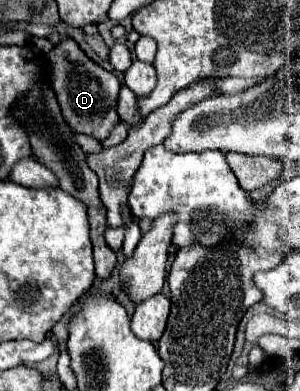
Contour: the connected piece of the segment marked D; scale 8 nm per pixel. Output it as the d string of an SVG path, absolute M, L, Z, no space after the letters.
M72 39L60 41L60 45L56 45L48 53L48 59L52 63L52 87L70 129L74 129L74 133L90 135L96 141L104 141L120 121L116 113L120 81L116 79L116 75L112 71L104 71L100 65L88 59Z

